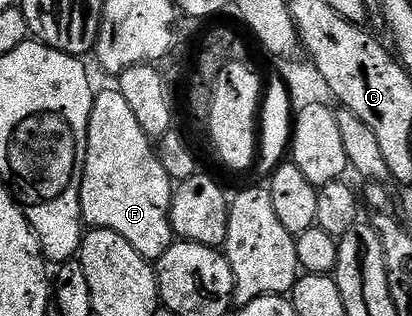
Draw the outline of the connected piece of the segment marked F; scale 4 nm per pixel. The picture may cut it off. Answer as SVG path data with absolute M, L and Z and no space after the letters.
M111 87L102 93L96 92L93 111L89 119L87 132L87 158L83 168L83 182L81 183L81 211L84 222L97 229L111 229L121 239L136 249L148 261L158 262L161 255L173 243L171 232L171 194L173 182L165 167L161 167L159 154L152 138L145 131L141 131L141 123L137 123L137 115L125 103L125 95L119 93L118 88Z

